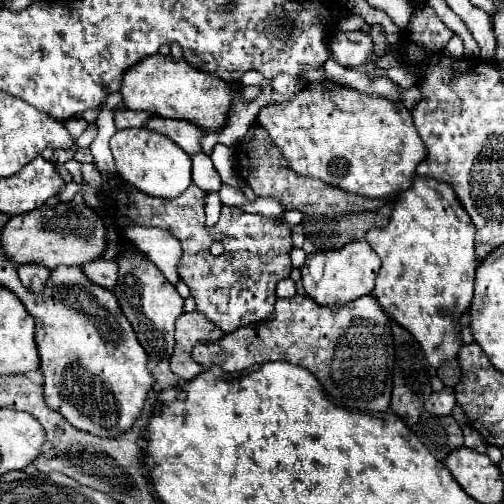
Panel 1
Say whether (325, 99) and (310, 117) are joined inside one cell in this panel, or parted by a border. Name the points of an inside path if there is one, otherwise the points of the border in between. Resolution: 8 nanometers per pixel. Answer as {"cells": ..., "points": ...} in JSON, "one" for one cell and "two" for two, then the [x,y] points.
{"cells":"one","points":[[321,112]]}

